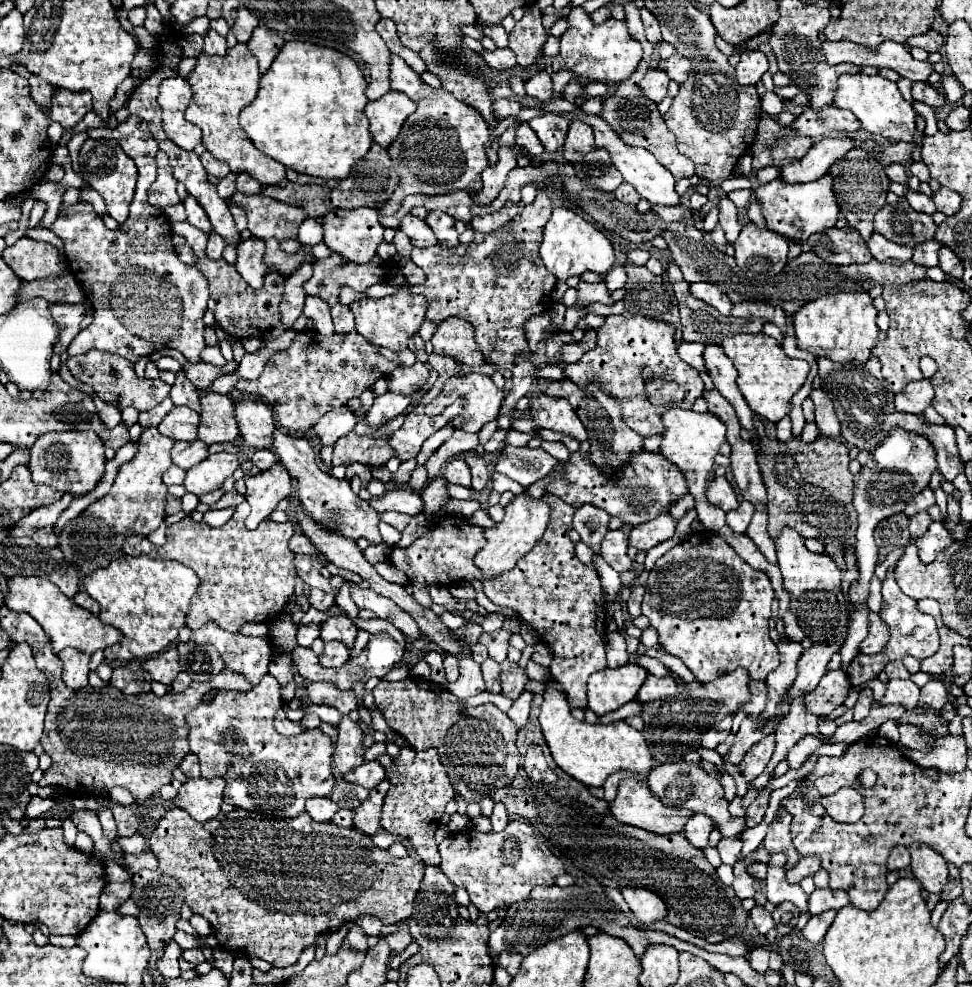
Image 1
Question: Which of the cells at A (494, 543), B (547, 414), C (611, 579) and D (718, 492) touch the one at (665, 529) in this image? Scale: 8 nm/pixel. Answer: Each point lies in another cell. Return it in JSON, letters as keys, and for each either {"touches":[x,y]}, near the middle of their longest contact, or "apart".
{"A":"apart","B":"apart","C":"apart","D":"apart"}

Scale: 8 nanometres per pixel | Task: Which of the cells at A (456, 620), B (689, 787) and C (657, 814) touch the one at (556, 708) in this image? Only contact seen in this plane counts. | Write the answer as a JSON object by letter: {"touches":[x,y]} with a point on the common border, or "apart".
{"A":"apart","B":{"touches":[649,773]},"C":{"touches":[640,779]}}

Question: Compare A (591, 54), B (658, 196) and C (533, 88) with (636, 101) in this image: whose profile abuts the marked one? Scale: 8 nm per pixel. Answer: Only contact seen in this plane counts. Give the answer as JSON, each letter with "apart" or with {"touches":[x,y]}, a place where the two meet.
{"A":{"touches":[642,52]},"B":{"touches":[639,146]},"C":"apart"}

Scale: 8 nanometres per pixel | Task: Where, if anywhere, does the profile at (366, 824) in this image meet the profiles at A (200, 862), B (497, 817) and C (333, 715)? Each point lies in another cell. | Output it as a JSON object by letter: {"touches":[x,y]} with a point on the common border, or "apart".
{"A":{"touches":[361,830]},"B":"apart","C":"apart"}

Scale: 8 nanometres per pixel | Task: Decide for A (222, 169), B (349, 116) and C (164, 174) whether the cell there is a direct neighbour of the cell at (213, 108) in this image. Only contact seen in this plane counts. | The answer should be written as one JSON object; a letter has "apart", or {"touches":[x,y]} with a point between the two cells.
{"A":{"touches":[219,160]},"B":{"touches":[249,138]},"C":"apart"}

